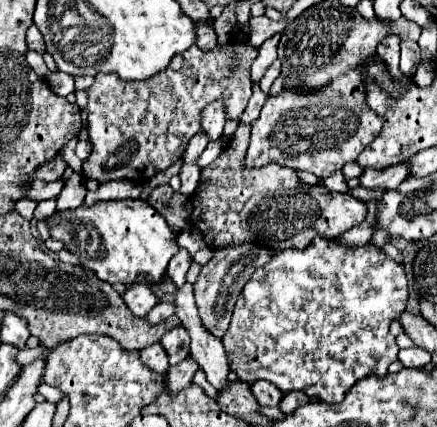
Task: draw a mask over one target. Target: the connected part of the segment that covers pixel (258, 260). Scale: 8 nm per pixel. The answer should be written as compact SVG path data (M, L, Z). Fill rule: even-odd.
M245 242L245 244L233 244L233 246L225 246L225 248L215 248L213 250L213 258L201 268L201 274L195 282L195 298L197 298L197 308L199 308L199 316L205 324L205 328L215 334L217 338L221 338L229 326L231 320L231 312L233 306L237 302L237 296L243 290L243 284L251 278L251 274L267 264L273 256L273 250L269 246L261 246L255 242Z

